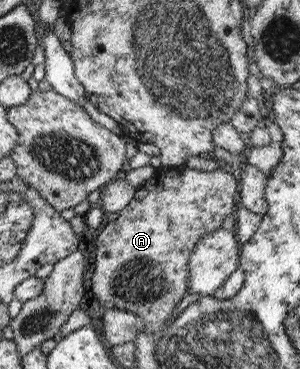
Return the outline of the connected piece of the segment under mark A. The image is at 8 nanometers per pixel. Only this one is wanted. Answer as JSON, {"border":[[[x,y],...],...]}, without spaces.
{"border":[[[185,166],[156,169],[149,180],[134,190],[132,199],[118,212],[118,216],[110,219],[96,234],[90,277],[93,296],[105,307],[113,306],[135,314],[142,328],[156,338],[175,305],[187,294],[189,255],[201,236],[222,228],[225,216],[235,211],[238,186],[236,172],[224,168],[212,172]]]}

